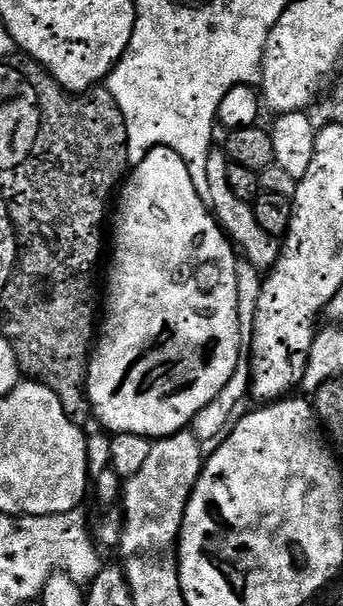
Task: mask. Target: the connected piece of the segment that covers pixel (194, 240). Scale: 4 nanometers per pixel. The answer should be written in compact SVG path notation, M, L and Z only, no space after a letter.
M155 148L145 162L130 169L117 192L117 203L113 208L113 224L115 220L115 249L111 252L111 269L107 272L107 317L102 317L101 327L97 332L97 343L89 361L85 377L85 389L91 404L95 407L95 416L108 428L111 434L162 438L175 436L179 432L190 429L201 410L205 410L211 402L225 390L225 382L233 378L233 370L241 362L239 347L244 347L245 338L239 329L239 311L237 310L237 252L228 235L219 226L208 201L197 190L193 178L189 174L189 166L172 148Z

